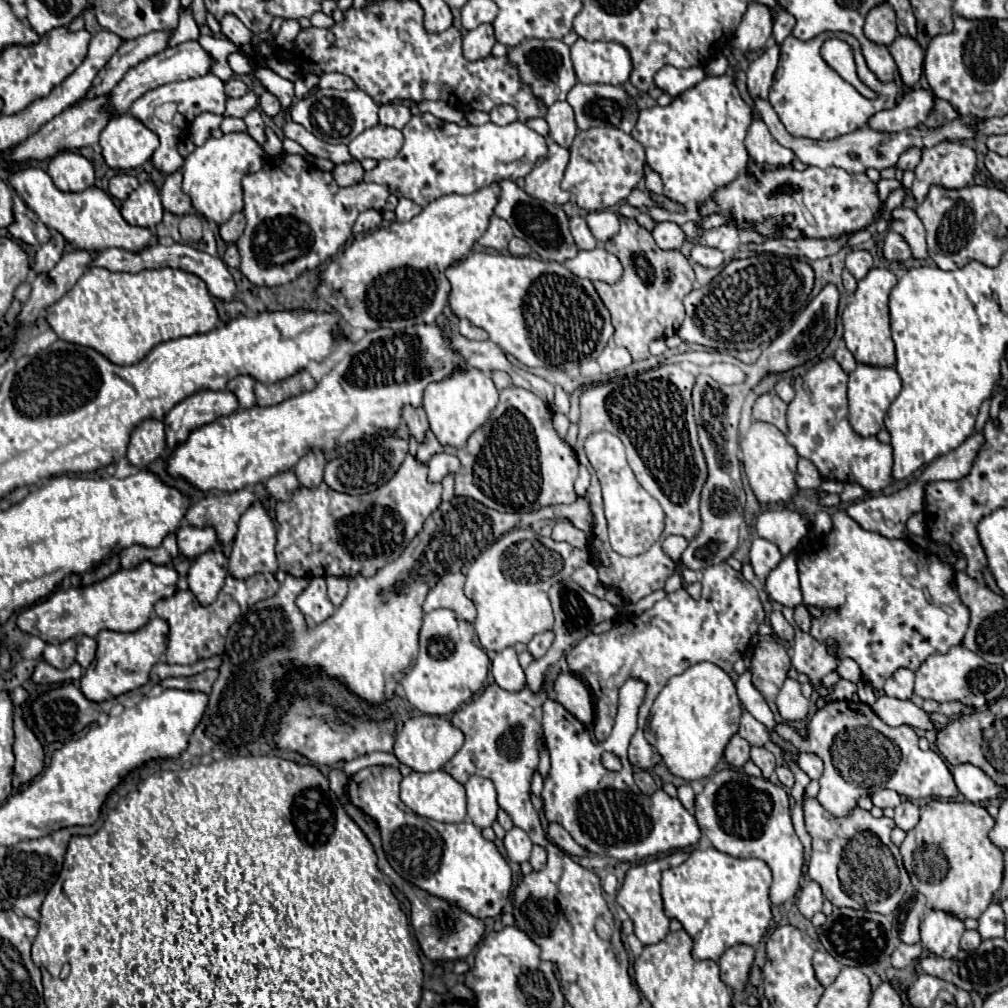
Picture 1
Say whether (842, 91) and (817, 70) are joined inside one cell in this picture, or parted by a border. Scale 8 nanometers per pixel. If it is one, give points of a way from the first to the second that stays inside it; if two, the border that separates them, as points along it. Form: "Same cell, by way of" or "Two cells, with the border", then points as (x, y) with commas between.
Same cell, by way of (829, 83)

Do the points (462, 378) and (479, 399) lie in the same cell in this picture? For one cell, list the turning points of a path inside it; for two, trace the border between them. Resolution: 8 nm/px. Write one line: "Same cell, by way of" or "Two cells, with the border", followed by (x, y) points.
Same cell, by way of (469, 390)

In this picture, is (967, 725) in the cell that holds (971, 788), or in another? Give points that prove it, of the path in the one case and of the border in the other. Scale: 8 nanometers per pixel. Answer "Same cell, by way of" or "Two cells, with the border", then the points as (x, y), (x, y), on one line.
Two cells, with the border (950, 766), (963, 763), (973, 764), (974, 766), (981, 768), (995, 782)

